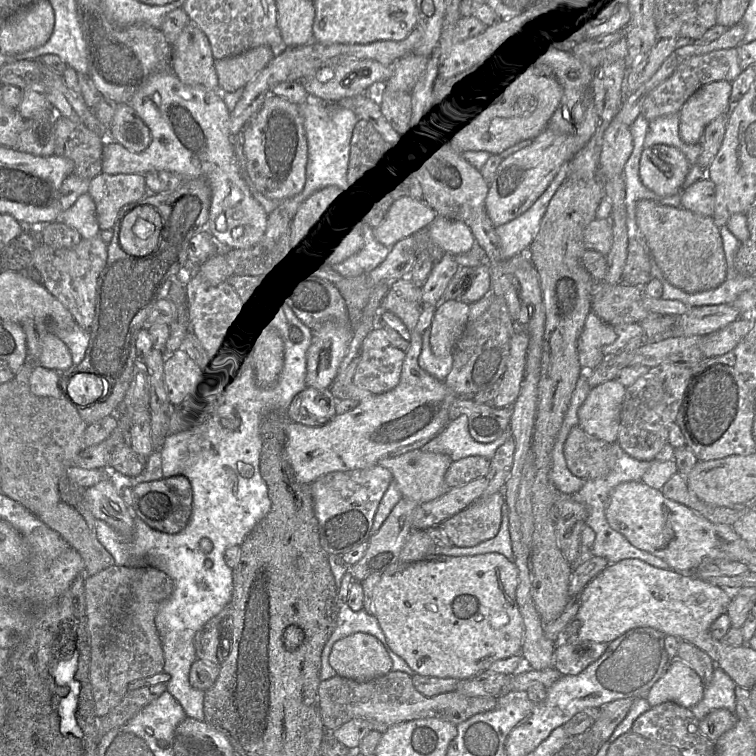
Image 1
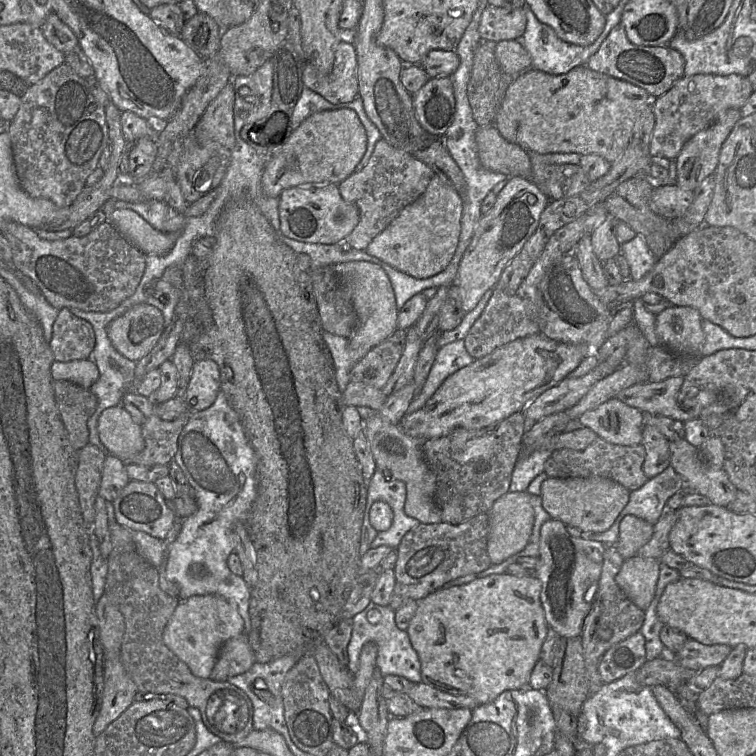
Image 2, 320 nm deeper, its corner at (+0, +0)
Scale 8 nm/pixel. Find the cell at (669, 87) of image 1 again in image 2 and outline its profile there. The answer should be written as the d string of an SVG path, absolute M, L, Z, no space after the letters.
M696 74L681 77L666 93L654 101L650 156L675 160L691 137L713 125L727 110L740 110L752 93L749 79L737 74L727 76Z

